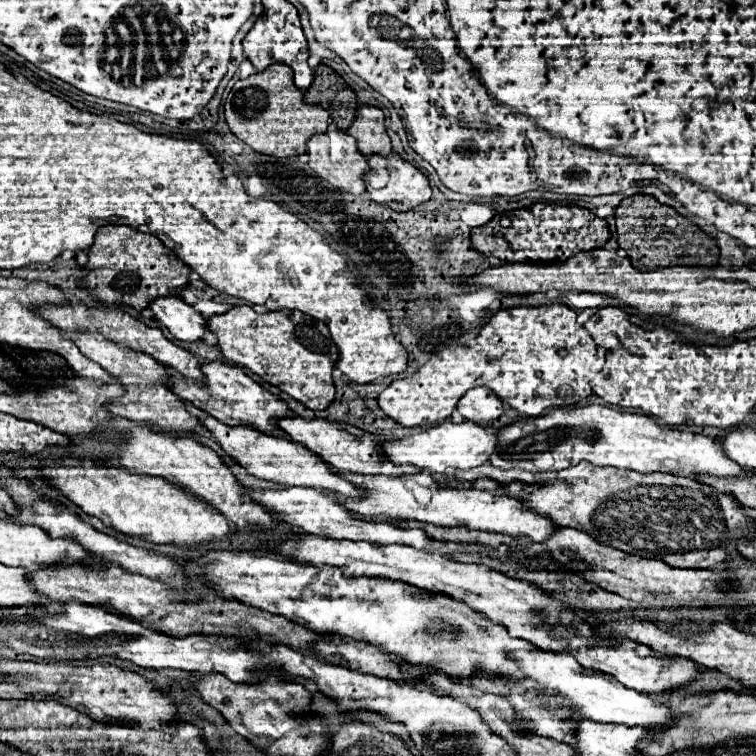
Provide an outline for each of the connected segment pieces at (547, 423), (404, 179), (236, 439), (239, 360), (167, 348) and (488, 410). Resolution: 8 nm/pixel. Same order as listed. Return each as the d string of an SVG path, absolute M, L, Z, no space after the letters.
M588 405L588 407L564 407L564 409L552 409L544 415L530 417L516 421L508 425L504 431L498 433L498 445L490 457L490 463L500 469L524 469L524 471L540 471L536 467L538 455L550 451L554 465L552 471L568 469L578 465L578 461L590 461L600 467L618 467L618 469L632 469L638 473L672 473L672 475L714 475L714 477L746 477L750 471L744 467L738 467L728 455L722 451L722 445L716 439L710 439L706 435L696 435L688 431L676 431L676 429L660 429L660 425L650 419L648 415L638 415L638 413L626 413L626 411L616 411L612 407L604 405Z
M374 155L370 159L372 171L388 171L388 179L384 187L372 187L370 183L366 185L370 199L386 205L394 211L410 211L432 197L432 189L428 183L428 177L416 169L412 163L400 159L400 157L390 157L384 159L380 155Z
M190 405L190 413L198 415L200 423L218 439L218 443L222 445L222 449L234 457L250 475L256 475L260 479L268 479L274 481L282 487L316 487L316 489L328 489L328 491L338 491L344 497L364 497L368 495L362 487L354 487L350 481L346 481L342 475L334 473L326 463L322 463L322 459L318 459L318 455L314 455L310 449L288 441L288 439L278 439L266 433L260 433L252 427L230 427L224 425L222 421L210 417L208 413L196 409L194 405Z
M232 307L226 313L212 315L208 329L216 333L222 357L228 363L250 369L266 383L304 403L308 409L326 409L334 399L332 369L338 349L322 321L300 311L268 311L256 313L252 307Z
M68 303L68 305L44 305L44 309L40 309L40 313L44 315L44 319L54 323L54 327L58 327L62 331L94 331L94 333L106 335L106 339L110 339L114 343L122 343L122 345L130 347L132 351L142 351L142 353L154 357L158 363L176 369L184 377L190 377L194 381L202 381L200 361L196 359L194 353L168 341L164 337L162 329L148 327L124 311L100 311L100 309L90 309L82 303Z
M474 387L458 401L458 413L466 421L492 423L502 415L502 401L486 387Z

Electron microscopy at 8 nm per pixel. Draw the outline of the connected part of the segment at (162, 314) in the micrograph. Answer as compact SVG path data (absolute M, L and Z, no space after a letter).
M158 297L148 309L180 341L198 341L206 331L206 319L180 297Z

